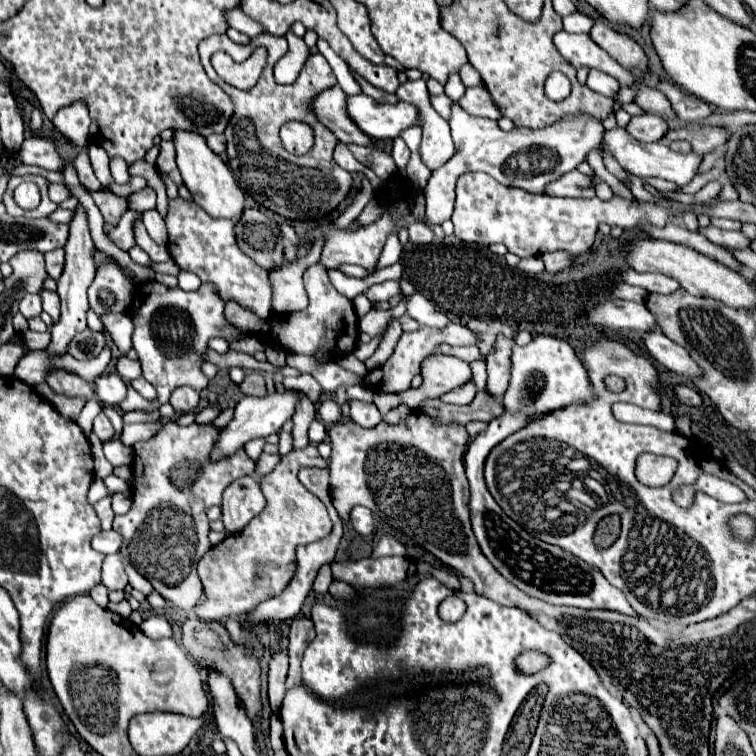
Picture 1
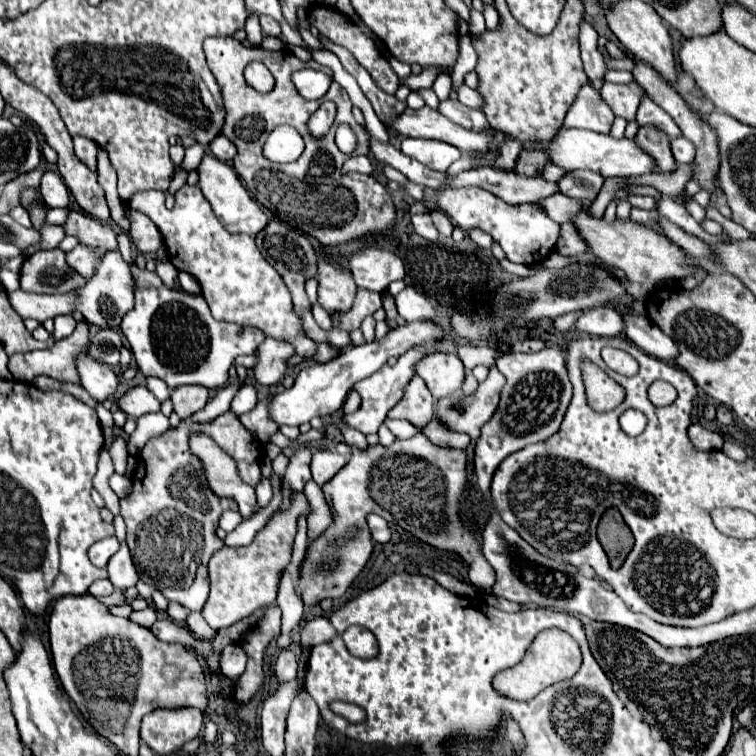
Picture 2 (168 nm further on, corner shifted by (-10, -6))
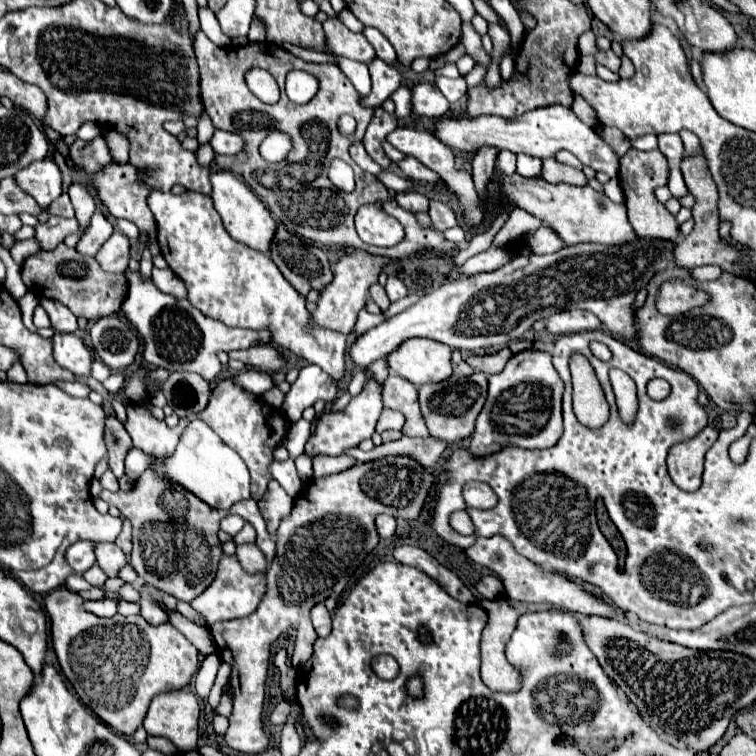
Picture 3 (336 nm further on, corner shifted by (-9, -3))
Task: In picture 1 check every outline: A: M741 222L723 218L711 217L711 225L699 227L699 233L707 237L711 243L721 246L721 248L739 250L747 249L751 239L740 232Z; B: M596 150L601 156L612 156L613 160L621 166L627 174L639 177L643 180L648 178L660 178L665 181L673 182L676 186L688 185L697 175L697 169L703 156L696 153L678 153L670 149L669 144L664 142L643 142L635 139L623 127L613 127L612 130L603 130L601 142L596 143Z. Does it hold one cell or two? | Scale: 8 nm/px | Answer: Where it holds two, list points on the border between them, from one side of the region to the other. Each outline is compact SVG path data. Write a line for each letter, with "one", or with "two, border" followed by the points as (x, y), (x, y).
A: two, border (711, 225), (729, 230), (739, 230)
B: one

